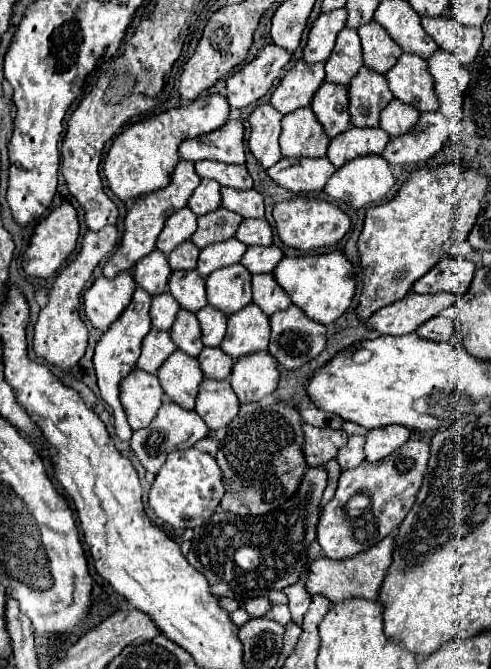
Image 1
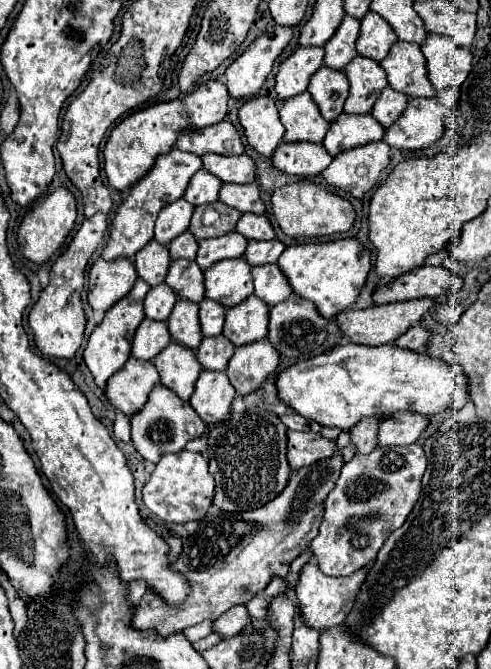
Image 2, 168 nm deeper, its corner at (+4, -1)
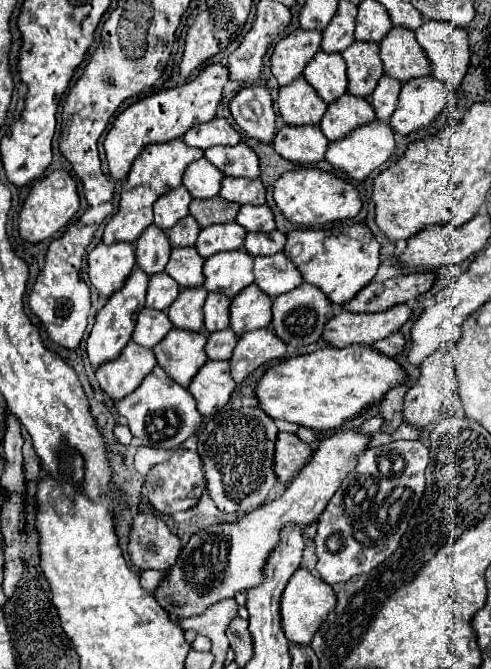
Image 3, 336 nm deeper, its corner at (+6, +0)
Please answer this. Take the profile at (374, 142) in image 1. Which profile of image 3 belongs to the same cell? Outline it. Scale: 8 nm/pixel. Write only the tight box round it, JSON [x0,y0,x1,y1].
[319,94,375,140]

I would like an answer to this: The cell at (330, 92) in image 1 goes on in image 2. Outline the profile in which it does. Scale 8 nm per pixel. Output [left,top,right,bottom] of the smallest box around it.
[309,67,349,123]

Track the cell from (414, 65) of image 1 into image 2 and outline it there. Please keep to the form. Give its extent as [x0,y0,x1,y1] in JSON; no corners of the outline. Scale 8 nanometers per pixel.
[381,41,435,97]

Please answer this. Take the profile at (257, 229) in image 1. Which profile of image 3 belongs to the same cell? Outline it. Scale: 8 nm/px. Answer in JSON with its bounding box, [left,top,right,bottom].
[237,204,275,232]

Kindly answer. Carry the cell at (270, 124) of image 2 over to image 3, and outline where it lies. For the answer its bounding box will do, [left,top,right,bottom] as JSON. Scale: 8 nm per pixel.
[229,86,275,144]

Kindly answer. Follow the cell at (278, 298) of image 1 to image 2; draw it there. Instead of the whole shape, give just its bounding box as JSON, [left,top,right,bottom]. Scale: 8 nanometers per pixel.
[251,265,293,307]

